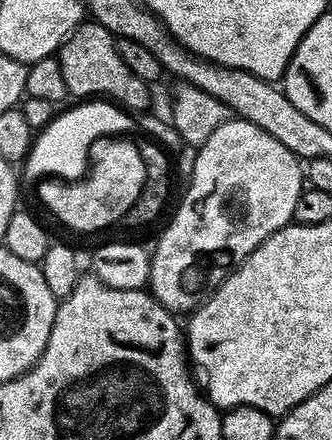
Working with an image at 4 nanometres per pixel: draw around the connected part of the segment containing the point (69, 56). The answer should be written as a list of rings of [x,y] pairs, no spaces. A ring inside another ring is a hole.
[[[90,19],[79,25],[77,31],[63,43],[56,56],[60,71],[64,71],[66,91],[71,98],[109,99],[127,111],[149,107],[151,86],[132,75],[132,71],[128,71],[128,63],[120,59],[118,41],[114,34],[97,21]]]

